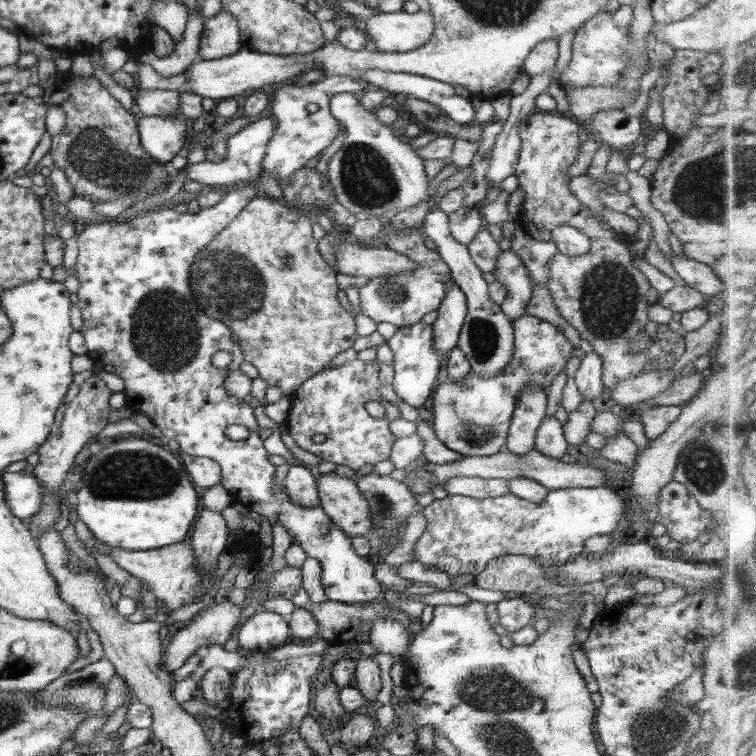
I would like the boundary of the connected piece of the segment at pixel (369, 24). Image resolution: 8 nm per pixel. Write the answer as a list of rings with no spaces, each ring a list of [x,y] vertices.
[[[420,10],[414,14],[404,11],[375,13],[371,18],[361,21],[360,25],[369,36],[371,47],[382,50],[382,52],[405,53],[416,50],[430,41],[436,24],[430,13]]]

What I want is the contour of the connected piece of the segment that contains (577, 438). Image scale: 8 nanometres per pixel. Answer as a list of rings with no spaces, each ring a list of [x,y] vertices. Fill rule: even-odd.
[[[584,399],[573,413],[568,413],[563,425],[565,440],[571,445],[582,445],[590,431],[591,421],[602,405],[592,399]]]

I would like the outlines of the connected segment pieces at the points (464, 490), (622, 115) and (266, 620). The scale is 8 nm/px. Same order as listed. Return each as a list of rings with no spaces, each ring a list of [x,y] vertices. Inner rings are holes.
[[[454,477],[444,481],[444,490],[447,496],[467,496],[470,498],[496,498],[510,493],[508,480],[485,479],[480,477]]]
[[[617,109],[596,112],[591,120],[588,128],[598,132],[603,142],[618,152],[634,144],[644,127],[643,119]]]
[[[260,610],[249,617],[238,630],[238,647],[242,652],[270,652],[288,643],[290,627],[281,614]]]

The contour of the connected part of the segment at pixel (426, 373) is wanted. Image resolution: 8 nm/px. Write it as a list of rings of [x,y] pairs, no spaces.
[[[418,322],[412,326],[402,326],[387,341],[392,353],[394,353],[395,374],[392,387],[406,404],[410,404],[414,408],[421,407],[432,396],[432,390],[438,380],[438,373],[442,368],[441,356],[435,348],[433,331],[432,325]]]

